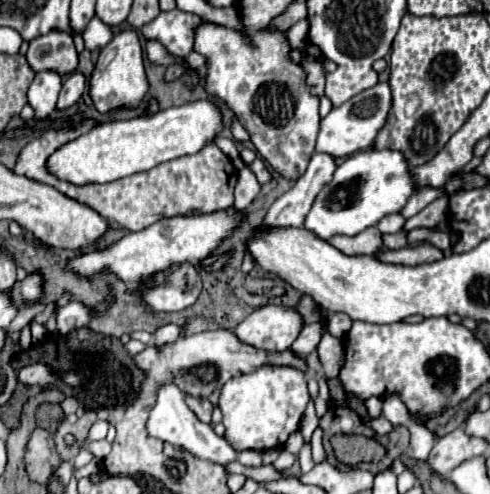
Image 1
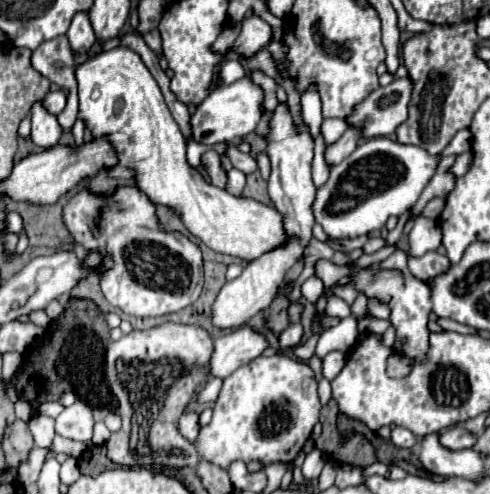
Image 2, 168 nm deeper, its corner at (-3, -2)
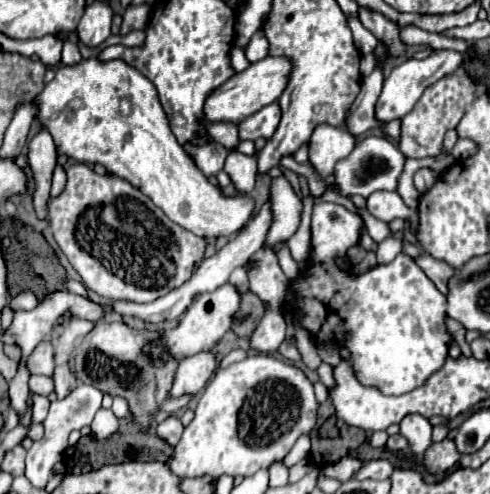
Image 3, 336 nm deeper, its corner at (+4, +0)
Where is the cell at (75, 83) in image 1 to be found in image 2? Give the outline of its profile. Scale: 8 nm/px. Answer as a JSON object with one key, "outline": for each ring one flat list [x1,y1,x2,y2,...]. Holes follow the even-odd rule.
{"outline":[[50,90,46,94,46,98,44,98,44,106,48,108,48,112,58,116,64,110,64,106,66,106,66,94,62,90,54,90,54,92]]}

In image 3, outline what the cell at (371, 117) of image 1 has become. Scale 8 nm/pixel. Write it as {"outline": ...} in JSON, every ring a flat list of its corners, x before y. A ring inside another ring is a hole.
{"outline":[[441,48,441,50,431,50,431,54,423,60,407,58,403,64,395,66,383,82,383,90,381,90,381,96,377,100,377,120,389,122,395,118,403,118,407,112,413,110,415,102,421,98,421,94,427,86,435,84,437,80,441,80,447,74,453,74,461,66,461,62,463,62,463,56,459,52]]}

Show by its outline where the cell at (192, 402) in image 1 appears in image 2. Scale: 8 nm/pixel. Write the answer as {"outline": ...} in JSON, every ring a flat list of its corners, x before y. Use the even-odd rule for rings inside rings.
{"outline":[[184,412,180,416,180,434,190,440,190,442,196,442,196,434,200,432,200,422,198,422,198,414,196,412]]}

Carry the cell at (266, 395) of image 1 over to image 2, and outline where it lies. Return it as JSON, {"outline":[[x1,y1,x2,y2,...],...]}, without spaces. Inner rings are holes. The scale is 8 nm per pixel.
{"outline":[[286,354,260,356,224,378,224,386,212,410,212,422,200,430,196,440,202,458,220,468,228,468,234,460,246,464,252,460,262,464,288,464,300,454,318,422,320,400,314,372,306,362]]}

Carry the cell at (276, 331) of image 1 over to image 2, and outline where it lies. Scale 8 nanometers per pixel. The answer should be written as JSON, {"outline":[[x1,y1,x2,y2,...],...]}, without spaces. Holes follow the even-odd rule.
{"outline":[[244,324,214,342,210,372,212,376,226,378,240,366,246,366,248,362,260,358,268,346,270,344,262,332,256,332]]}

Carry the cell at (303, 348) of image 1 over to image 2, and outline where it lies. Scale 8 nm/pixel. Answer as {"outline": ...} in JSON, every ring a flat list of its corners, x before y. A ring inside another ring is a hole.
{"outline":[[302,324,288,326,288,328,280,334,278,342,280,342,280,348,294,348,294,346,302,344,302,342,304,342,304,330,302,330]]}

